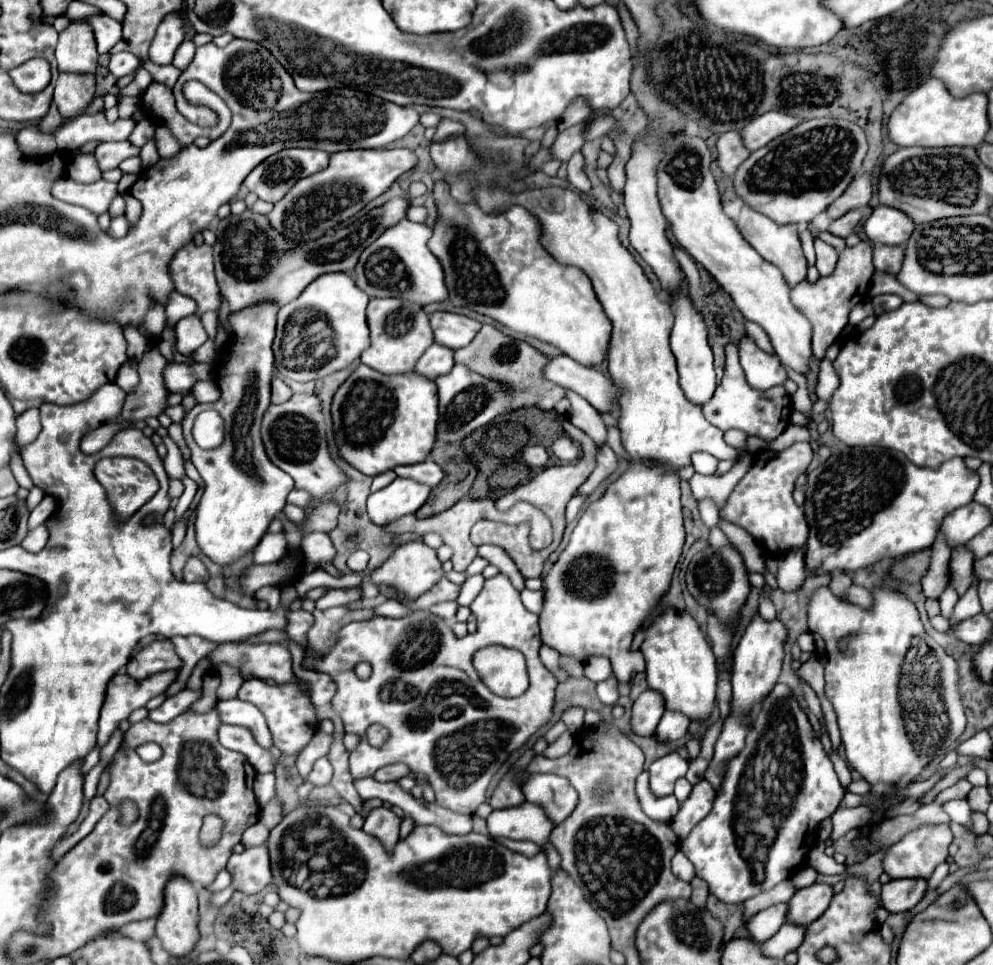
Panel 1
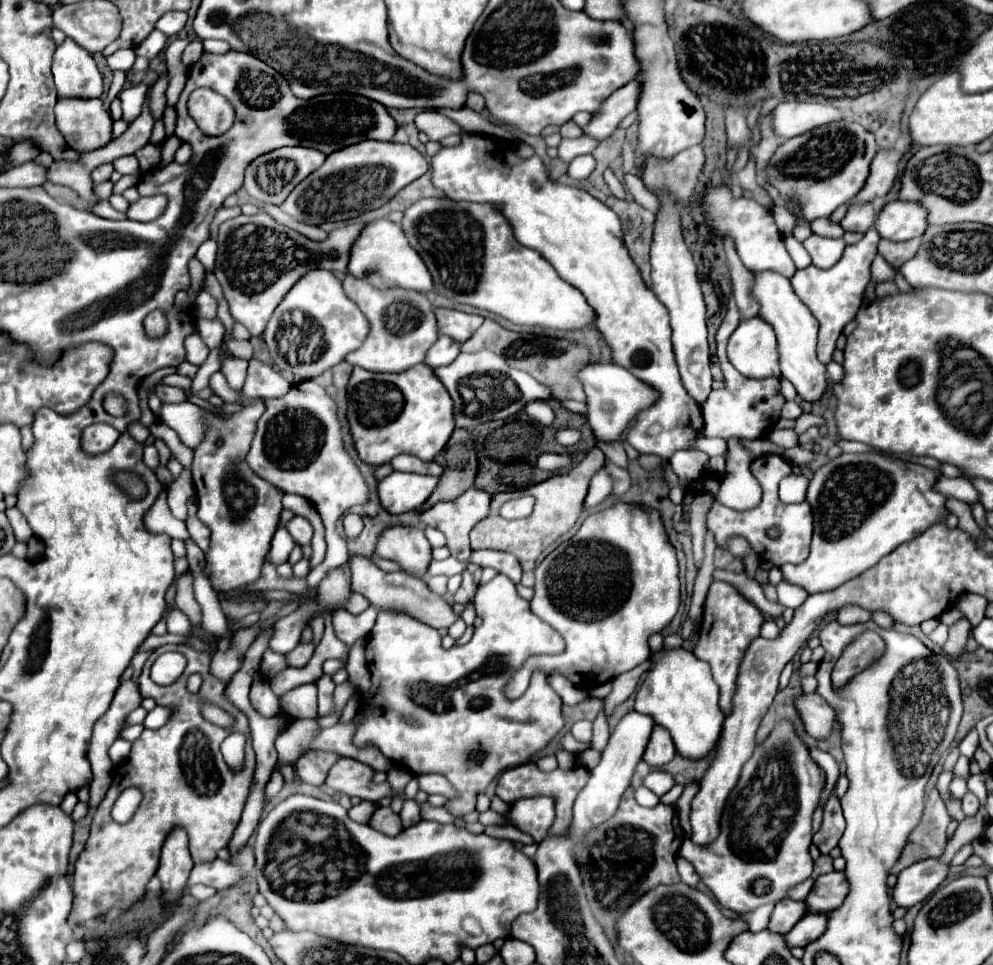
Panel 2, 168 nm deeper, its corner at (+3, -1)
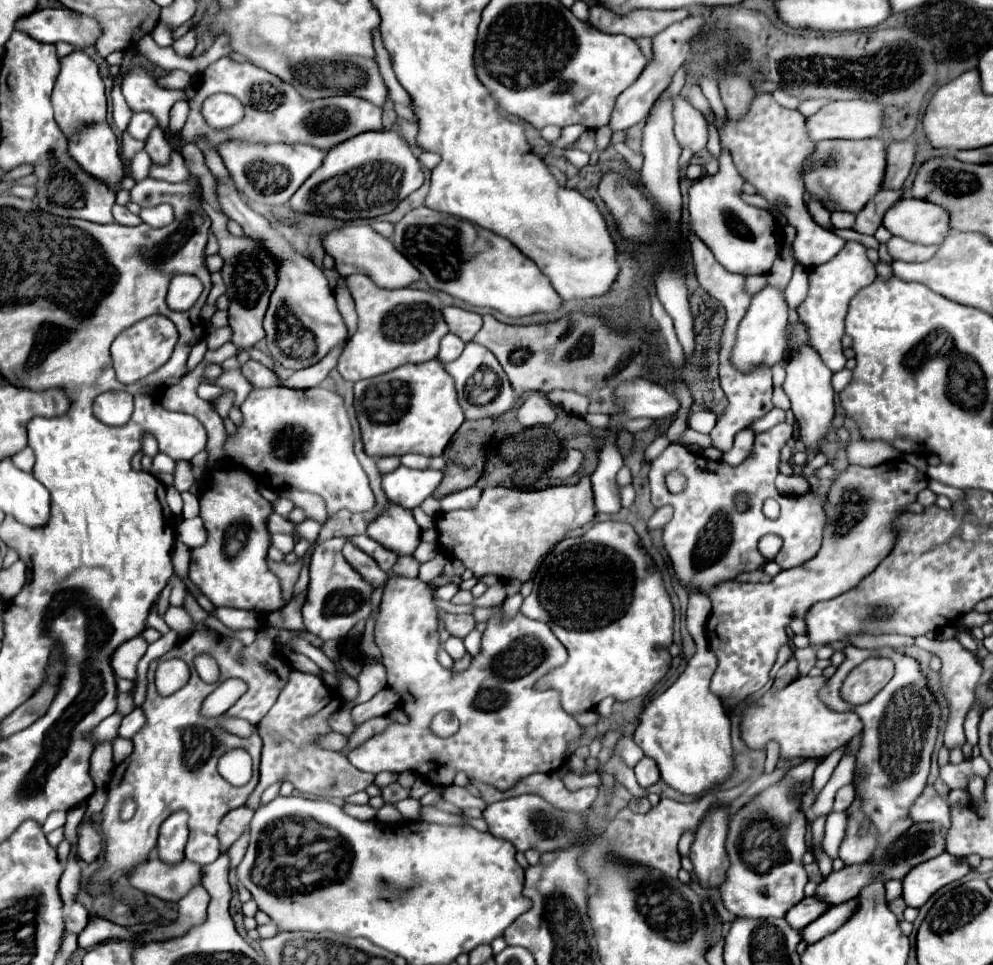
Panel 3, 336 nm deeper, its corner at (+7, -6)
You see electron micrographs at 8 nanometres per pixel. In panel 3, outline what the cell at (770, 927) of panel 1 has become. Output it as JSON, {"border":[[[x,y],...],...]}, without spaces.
{"border":[[[806,897],[802,899],[798,905],[794,905],[788,913],[786,913],[786,921],[796,927],[798,931],[802,931],[806,925],[810,925],[818,915],[822,915],[826,909],[830,909],[828,903],[824,903],[818,897]]]}

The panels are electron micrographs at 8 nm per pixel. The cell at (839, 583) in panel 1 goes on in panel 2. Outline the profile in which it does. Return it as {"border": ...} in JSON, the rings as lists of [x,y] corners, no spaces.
{"border":[[[842,606],[842,608],[838,610],[836,620],[838,620],[840,624],[866,622],[866,620],[870,620],[870,612],[864,610],[864,608],[860,608],[860,606]]]}

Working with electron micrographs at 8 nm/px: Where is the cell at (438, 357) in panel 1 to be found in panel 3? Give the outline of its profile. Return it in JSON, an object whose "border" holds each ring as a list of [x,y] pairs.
{"border":[[[448,333],[448,335],[442,339],[442,343],[440,343],[438,359],[440,359],[442,363],[450,363],[452,359],[458,359],[458,357],[462,355],[462,351],[464,351],[464,345],[466,345],[466,343],[464,343],[458,335]]]}

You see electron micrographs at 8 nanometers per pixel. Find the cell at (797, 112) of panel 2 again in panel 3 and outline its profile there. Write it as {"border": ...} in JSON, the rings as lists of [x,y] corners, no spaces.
{"border":[[[862,99],[832,101],[808,117],[806,127],[812,141],[878,137],[884,127],[884,107]]]}

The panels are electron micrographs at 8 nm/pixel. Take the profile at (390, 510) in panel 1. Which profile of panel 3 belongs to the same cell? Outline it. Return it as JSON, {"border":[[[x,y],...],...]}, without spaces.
{"border":[[[398,467],[392,473],[386,473],[382,479],[382,489],[386,491],[386,497],[392,503],[398,503],[402,507],[414,509],[418,507],[426,497],[434,493],[434,489],[440,485],[444,473],[434,469],[408,469]]]}

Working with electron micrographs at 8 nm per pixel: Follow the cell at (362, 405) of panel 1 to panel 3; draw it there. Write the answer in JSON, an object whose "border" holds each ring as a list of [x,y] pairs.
{"border":[[[434,359],[420,365],[404,365],[374,379],[354,385],[354,409],[358,415],[364,449],[368,455],[442,455],[452,435],[464,421],[464,411],[456,399],[452,377]]]}

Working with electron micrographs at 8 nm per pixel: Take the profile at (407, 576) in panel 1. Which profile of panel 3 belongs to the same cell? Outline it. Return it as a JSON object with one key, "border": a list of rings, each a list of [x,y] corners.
{"border":[[[396,503],[388,507],[368,525],[368,535],[398,555],[412,555],[420,543],[420,527],[410,509]]]}

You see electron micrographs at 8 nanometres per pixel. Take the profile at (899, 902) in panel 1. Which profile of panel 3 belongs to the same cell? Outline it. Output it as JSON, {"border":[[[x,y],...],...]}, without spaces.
{"border":[[[942,853],[926,863],[920,863],[902,879],[902,897],[906,905],[922,907],[938,889],[962,879],[966,873],[970,873],[970,865],[966,863],[966,859]]]}

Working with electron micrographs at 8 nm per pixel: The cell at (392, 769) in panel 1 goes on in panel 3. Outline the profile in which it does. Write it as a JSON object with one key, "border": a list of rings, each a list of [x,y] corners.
{"border":[[[392,783],[392,785],[388,785],[388,787],[382,789],[382,799],[384,799],[386,803],[396,803],[396,801],[406,799],[406,797],[408,797],[408,789],[404,789],[404,787],[398,785],[398,783]]]}

